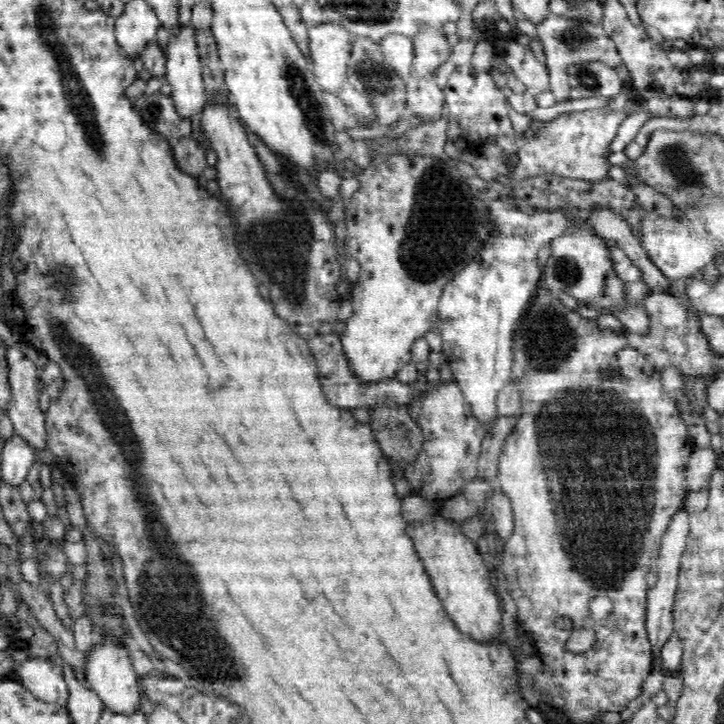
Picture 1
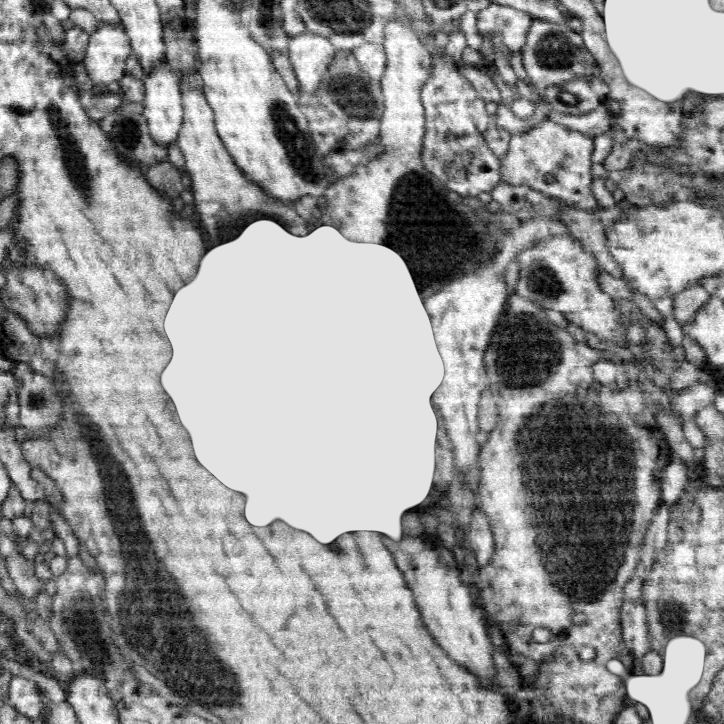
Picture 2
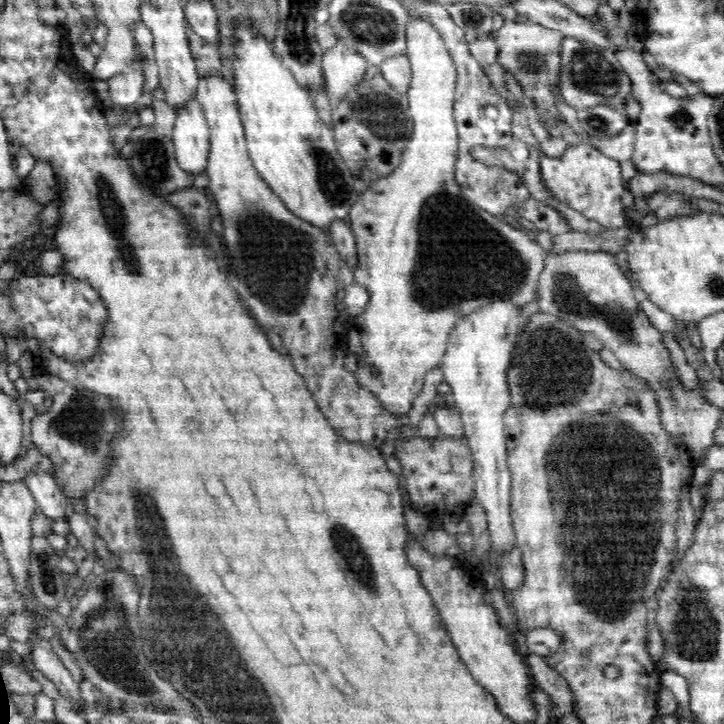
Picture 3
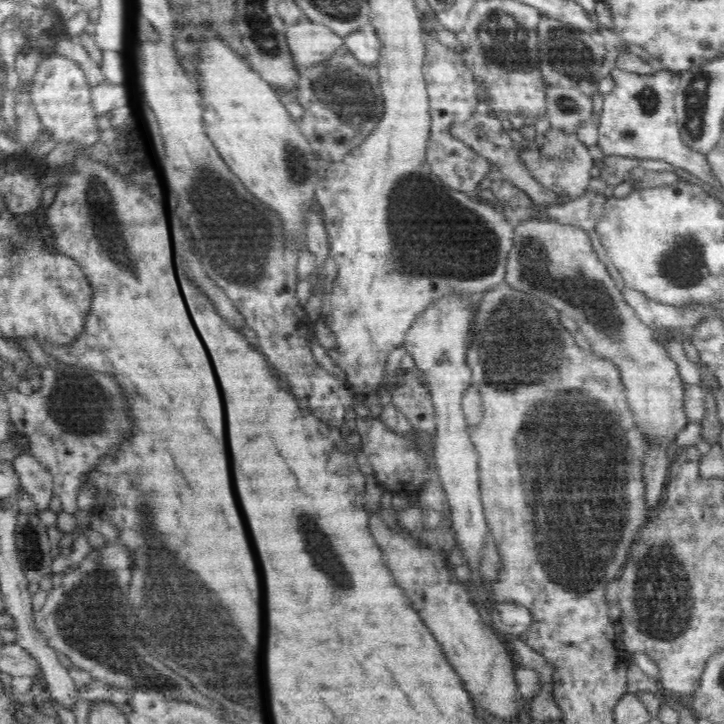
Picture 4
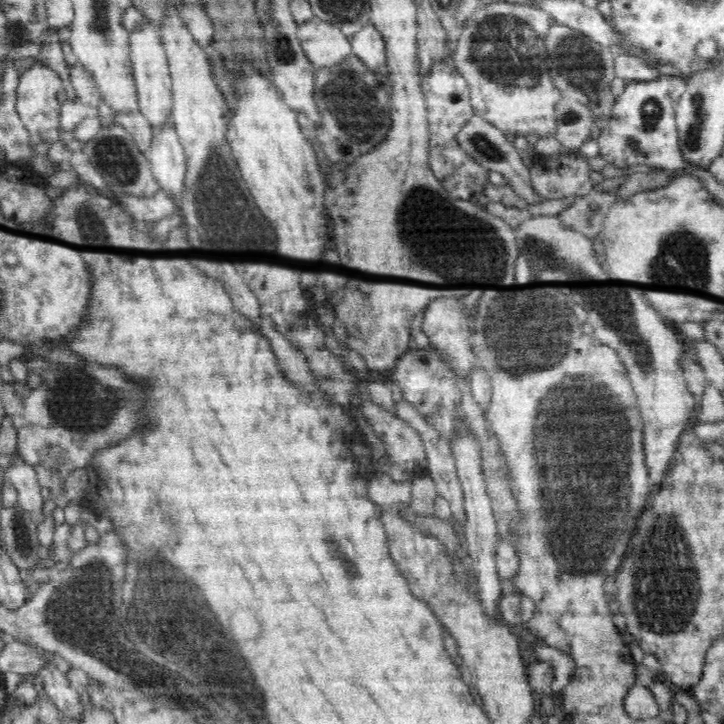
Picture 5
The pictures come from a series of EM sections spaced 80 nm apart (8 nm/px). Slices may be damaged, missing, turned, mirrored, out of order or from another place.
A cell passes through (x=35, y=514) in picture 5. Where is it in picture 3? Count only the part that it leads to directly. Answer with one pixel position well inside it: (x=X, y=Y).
(x=49, y=499)

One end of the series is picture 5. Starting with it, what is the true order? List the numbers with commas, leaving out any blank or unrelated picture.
5, 4, 3, 2, 1

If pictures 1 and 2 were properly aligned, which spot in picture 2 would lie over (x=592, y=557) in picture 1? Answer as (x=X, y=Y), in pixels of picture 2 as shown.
(x=570, y=572)

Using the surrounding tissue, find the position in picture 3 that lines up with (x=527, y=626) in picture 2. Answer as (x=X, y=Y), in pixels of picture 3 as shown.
(x=552, y=647)

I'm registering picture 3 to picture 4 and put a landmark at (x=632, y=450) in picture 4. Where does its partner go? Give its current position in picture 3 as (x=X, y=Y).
(x=662, y=471)

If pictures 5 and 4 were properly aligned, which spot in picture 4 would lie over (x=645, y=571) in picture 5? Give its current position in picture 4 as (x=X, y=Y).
(x=639, y=578)

